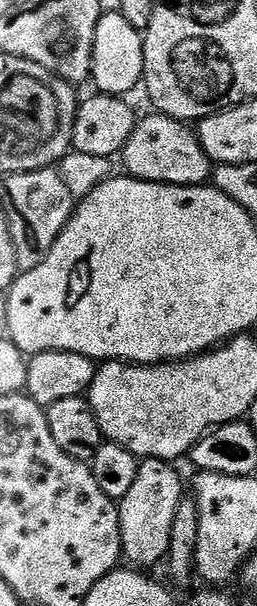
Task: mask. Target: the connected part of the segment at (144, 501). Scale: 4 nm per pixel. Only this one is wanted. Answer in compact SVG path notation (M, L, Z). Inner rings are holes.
M148 457L138 462L136 479L128 493L117 502L118 518L120 519L120 539L122 540L123 558L131 566L139 570L149 570L149 565L158 565L167 560L172 539L172 519L176 519L176 507L180 507L184 496L182 477L174 470L175 466L169 461L161 461L155 457Z

